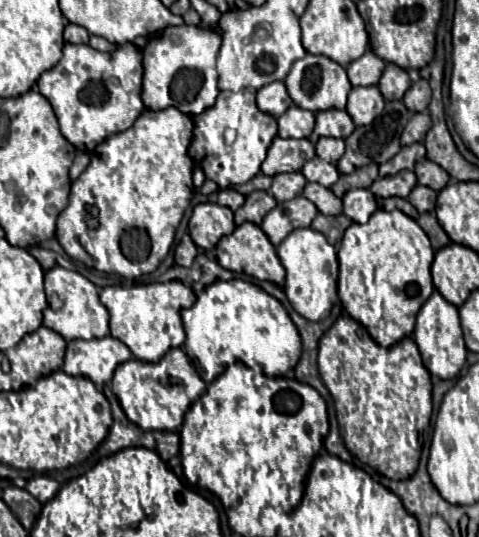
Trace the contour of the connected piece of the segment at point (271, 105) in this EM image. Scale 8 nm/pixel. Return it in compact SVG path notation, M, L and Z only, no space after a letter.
M271 82L259 88L257 106L261 112L279 118L291 106L291 98L287 98L287 88L283 86L283 82Z

